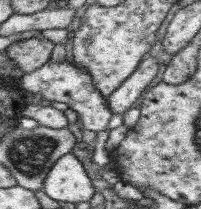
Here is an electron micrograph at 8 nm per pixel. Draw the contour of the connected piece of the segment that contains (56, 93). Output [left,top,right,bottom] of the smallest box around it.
[19,60,112,133]

